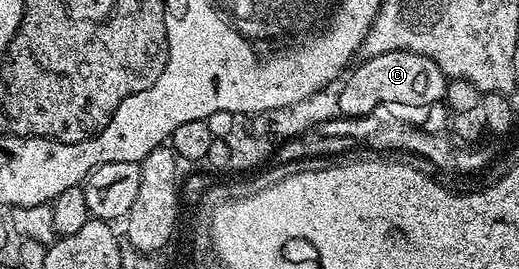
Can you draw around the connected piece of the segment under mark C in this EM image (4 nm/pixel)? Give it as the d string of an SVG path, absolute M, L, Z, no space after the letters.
M392 51L371 55L362 60L361 64L358 62L344 76L345 84L337 95L337 107L341 110L338 112L344 118L361 118L372 110L384 108L384 103L398 103L401 109L409 106L432 108L435 103L440 104L444 100L447 77L439 69L439 65L435 65L431 57L423 57L423 53Z

